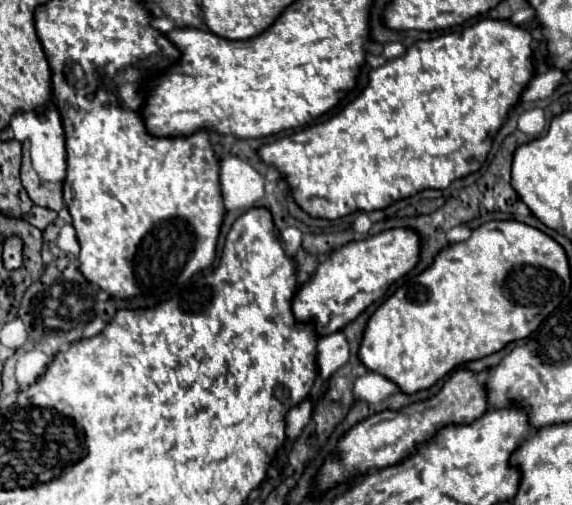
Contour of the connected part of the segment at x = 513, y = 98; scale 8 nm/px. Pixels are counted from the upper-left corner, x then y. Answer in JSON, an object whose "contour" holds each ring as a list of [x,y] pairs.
{"contour":[[[481,19],[475,25],[469,25],[469,27],[461,29],[461,31],[445,33],[445,35],[439,35],[439,37],[429,39],[429,41],[417,41],[405,51],[405,55],[395,57],[395,59],[383,63],[377,69],[371,69],[367,87],[353,101],[349,101],[337,115],[333,115],[333,117],[329,117],[325,121],[319,121],[315,125],[309,125],[309,127],[305,127],[301,131],[295,131],[291,135],[279,137],[273,143],[265,143],[265,145],[261,145],[257,149],[257,155],[261,157],[263,163],[275,167],[283,175],[283,181],[287,183],[295,203],[309,217],[315,217],[315,219],[339,219],[339,217],[345,217],[345,215],[355,213],[355,211],[377,211],[377,209],[385,209],[387,205],[391,205],[391,203],[395,203],[399,199],[411,197],[411,195],[415,195],[415,193],[419,193],[423,189],[445,189],[455,179],[465,177],[465,175],[481,169],[481,165],[485,163],[485,159],[487,159],[487,155],[491,151],[491,141],[493,141],[495,133],[501,129],[501,125],[505,123],[509,111],[519,101],[519,95],[521,95],[523,87],[533,77],[533,69],[531,69],[533,63],[531,63],[529,43],[531,43],[531,35],[525,29],[515,27],[509,21],[499,21],[499,19]]]}

